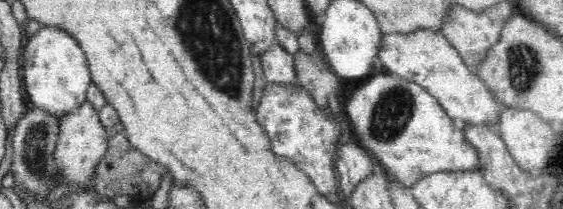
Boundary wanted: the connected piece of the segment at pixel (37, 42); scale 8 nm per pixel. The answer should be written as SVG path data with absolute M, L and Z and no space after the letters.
M40 26L39 31L28 38L22 58L26 90L33 107L41 106L47 112L63 117L86 100L92 80L88 59L79 42L67 30L59 26Z

